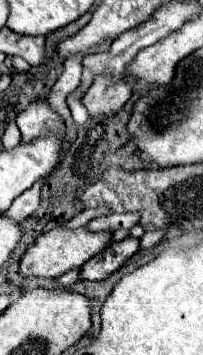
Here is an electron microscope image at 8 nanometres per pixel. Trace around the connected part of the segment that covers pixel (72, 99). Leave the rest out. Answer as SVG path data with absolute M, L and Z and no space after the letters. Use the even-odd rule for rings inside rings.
M79 87L71 93L67 97L67 104L71 111L72 118L78 125L78 127L81 127L89 118L89 113L85 107L83 107L81 101L81 97L83 97L83 93L87 91L89 87L83 87L83 89L79 89Z

